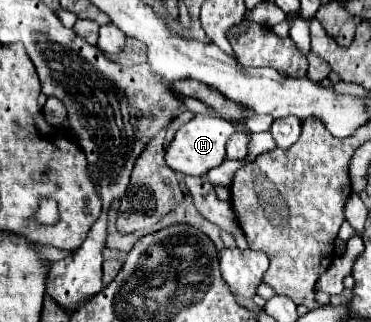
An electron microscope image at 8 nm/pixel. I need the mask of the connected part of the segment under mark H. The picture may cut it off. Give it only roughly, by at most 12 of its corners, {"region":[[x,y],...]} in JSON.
{"region":[[195,115],[175,133],[165,161],[201,177],[223,163],[237,131],[221,117]]}

